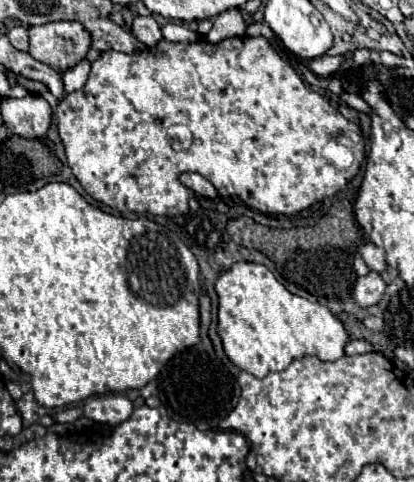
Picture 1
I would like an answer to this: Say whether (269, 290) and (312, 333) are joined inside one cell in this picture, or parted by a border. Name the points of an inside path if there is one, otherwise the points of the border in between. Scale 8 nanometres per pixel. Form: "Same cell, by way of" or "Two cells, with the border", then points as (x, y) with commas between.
Same cell, by way of (287, 303)

